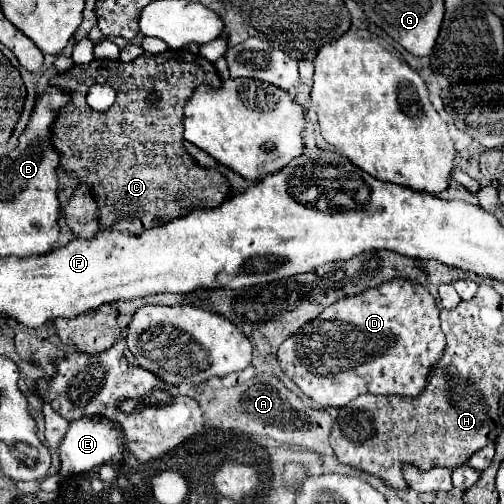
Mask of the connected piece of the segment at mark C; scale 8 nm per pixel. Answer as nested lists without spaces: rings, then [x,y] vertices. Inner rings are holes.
[[[168,50],[168,52],[156,54],[156,56],[142,54],[142,56],[138,56],[136,60],[128,62],[128,64],[126,64],[126,62],[120,62],[120,60],[116,60],[116,62],[110,62],[110,60],[92,60],[92,62],[88,62],[88,64],[84,64],[84,66],[72,66],[68,72],[62,72],[62,74],[56,74],[56,76],[50,78],[48,86],[58,86],[60,90],[64,90],[66,94],[72,96],[72,100],[70,100],[66,106],[62,106],[62,108],[58,110],[58,116],[56,116],[54,122],[52,122],[52,128],[50,128],[50,132],[52,132],[52,146],[54,146],[54,150],[56,150],[58,156],[60,156],[60,166],[64,168],[64,172],[70,174],[70,176],[76,180],[76,184],[86,184],[86,186],[90,188],[90,192],[92,192],[92,196],[94,196],[94,200],[96,200],[96,204],[98,204],[100,230],[118,230],[118,232],[128,232],[128,234],[136,234],[136,236],[138,236],[138,234],[142,234],[142,232],[148,230],[148,228],[156,228],[156,226],[160,226],[160,224],[164,224],[164,222],[172,222],[172,220],[176,220],[176,218],[180,218],[180,216],[186,216],[188,212],[194,212],[194,210],[216,208],[216,206],[220,206],[220,204],[226,200],[226,196],[228,196],[228,192],[230,192],[230,186],[228,186],[226,176],[222,176],[222,174],[216,172],[216,170],[206,170],[206,168],[198,166],[198,164],[194,162],[194,158],[192,158],[188,152],[184,152],[182,142],[172,142],[172,140],[170,140],[170,110],[182,110],[184,104],[190,100],[190,96],[192,96],[192,92],[194,92],[194,88],[196,88],[198,84],[208,84],[208,86],[212,84],[214,88],[218,88],[218,86],[222,86],[222,80],[220,80],[220,76],[218,76],[214,64],[210,64],[208,60],[204,60],[204,58],[198,56],[198,54],[196,54],[196,62],[194,62],[194,54],[184,52],[184,50]],[[92,84],[108,84],[108,86],[114,88],[114,92],[116,92],[116,102],[114,102],[106,112],[96,112],[96,110],[92,110],[92,108],[86,104],[86,92],[88,92],[88,88],[90,88]],[[140,108],[146,108],[146,118],[144,118],[144,110],[142,110],[142,132],[140,132]]]

